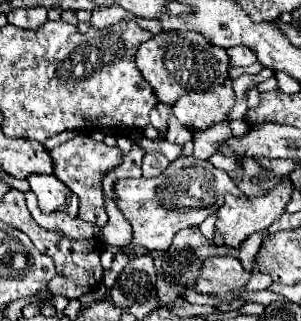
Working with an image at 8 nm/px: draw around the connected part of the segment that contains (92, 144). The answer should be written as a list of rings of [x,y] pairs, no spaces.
[[[78,134],[76,138],[56,146],[50,150],[54,158],[54,176],[62,180],[80,200],[80,212],[78,218],[96,224],[98,228],[104,228],[108,222],[106,214],[106,202],[104,202],[104,190],[102,190],[102,178],[114,170],[122,162],[120,148],[108,148],[104,142],[96,142],[92,136]]]

